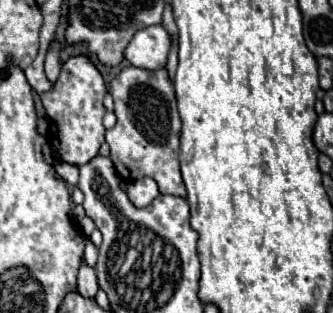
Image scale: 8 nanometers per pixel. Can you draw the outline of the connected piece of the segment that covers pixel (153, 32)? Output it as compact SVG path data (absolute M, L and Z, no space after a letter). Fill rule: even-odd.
M148 26L134 34L124 56L136 68L158 70L166 66L170 46L170 34L162 26Z

